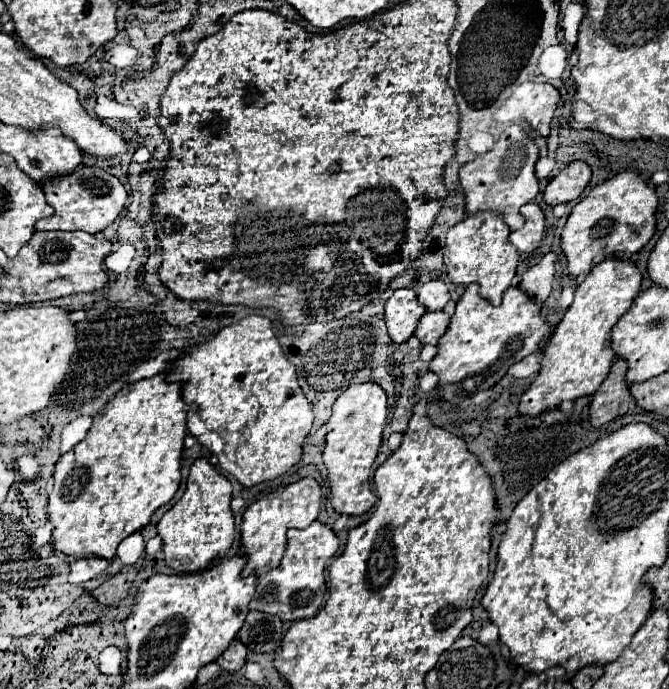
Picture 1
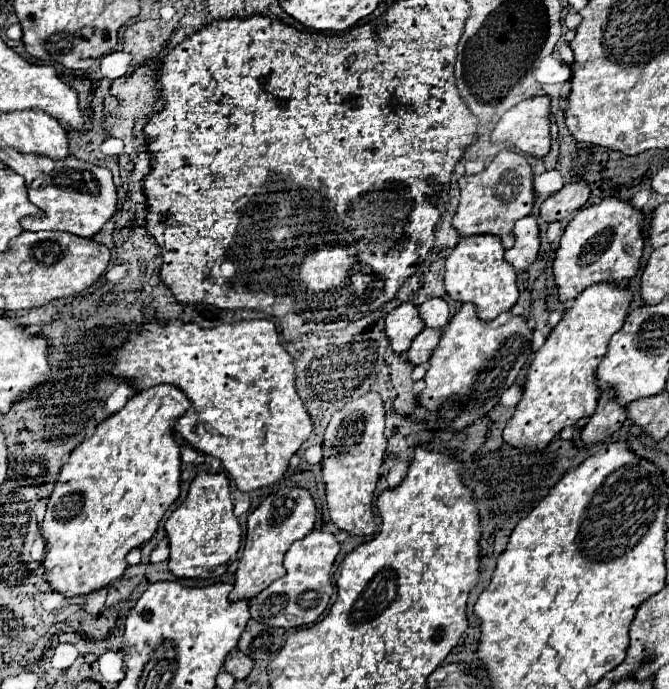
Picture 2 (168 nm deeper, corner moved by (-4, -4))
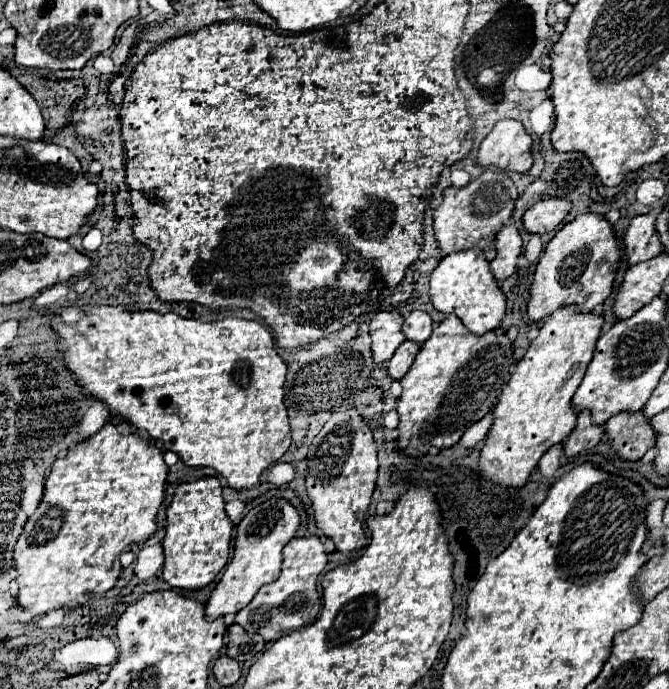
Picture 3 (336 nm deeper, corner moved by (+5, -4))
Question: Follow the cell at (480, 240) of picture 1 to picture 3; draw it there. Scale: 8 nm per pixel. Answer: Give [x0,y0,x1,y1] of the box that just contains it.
[431,246,507,336]

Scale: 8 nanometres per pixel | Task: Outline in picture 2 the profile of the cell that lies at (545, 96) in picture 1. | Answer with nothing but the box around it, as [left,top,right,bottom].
[492,96,550,158]

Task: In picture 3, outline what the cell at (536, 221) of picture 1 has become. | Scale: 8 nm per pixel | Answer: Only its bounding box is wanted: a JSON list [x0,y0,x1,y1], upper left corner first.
[491,224,523,280]

